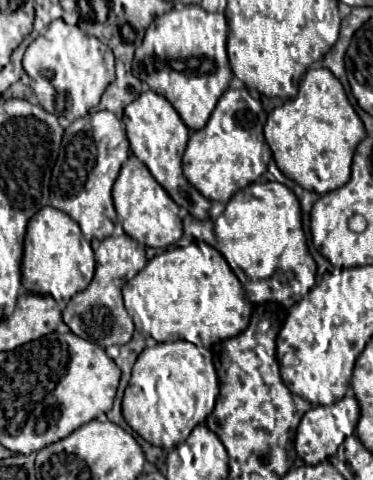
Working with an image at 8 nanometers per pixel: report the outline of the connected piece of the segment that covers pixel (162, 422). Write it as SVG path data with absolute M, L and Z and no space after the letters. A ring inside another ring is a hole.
M189 341L157 343L155 347L143 349L133 365L133 375L131 375L131 381L123 397L123 417L137 435L141 435L145 441L161 449L177 447L189 437L195 425L205 423L220 393L218 376L211 355L206 356L199 347L195 346Z

